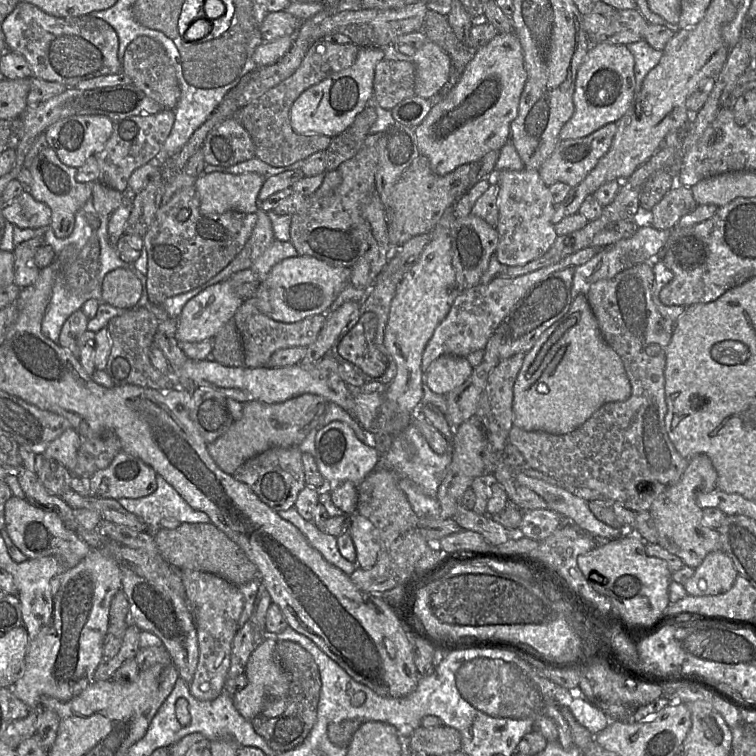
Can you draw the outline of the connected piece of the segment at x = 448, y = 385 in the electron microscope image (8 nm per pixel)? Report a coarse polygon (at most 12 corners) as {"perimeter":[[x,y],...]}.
{"perimeter":[[442,355],[424,375],[432,392],[446,396],[473,367],[466,357]]}

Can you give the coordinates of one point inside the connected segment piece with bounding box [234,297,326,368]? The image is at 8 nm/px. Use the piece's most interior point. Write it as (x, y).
(261, 336)

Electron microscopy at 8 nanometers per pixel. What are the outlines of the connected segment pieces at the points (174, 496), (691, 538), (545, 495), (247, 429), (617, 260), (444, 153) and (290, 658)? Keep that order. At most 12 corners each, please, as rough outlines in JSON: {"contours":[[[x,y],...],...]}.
{"contours":[[[162,476],[151,495],[117,500],[154,535],[161,520],[210,523]],[[709,457],[681,478],[649,509],[658,544],[693,569],[721,550],[702,524],[700,493],[717,488]],[[513,468],[518,486],[547,502],[547,509],[594,537],[621,537],[621,529],[601,522],[586,501],[560,486]],[[245,402],[208,453],[233,475],[270,448],[299,447],[329,403]],[[670,230],[635,234],[574,268],[572,299],[638,263],[660,258]],[[515,32],[478,49],[414,129],[444,176],[510,140],[526,82]],[[278,641],[289,677],[286,709],[257,715],[255,732],[277,753],[303,743],[317,721],[321,678],[301,645]]]}

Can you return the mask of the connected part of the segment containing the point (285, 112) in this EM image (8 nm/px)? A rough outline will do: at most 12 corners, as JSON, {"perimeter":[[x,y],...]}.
{"perimeter":[[324,38],[291,76],[239,109],[256,157],[273,167],[327,150],[299,134],[290,109],[304,90],[352,66],[353,42]]}

